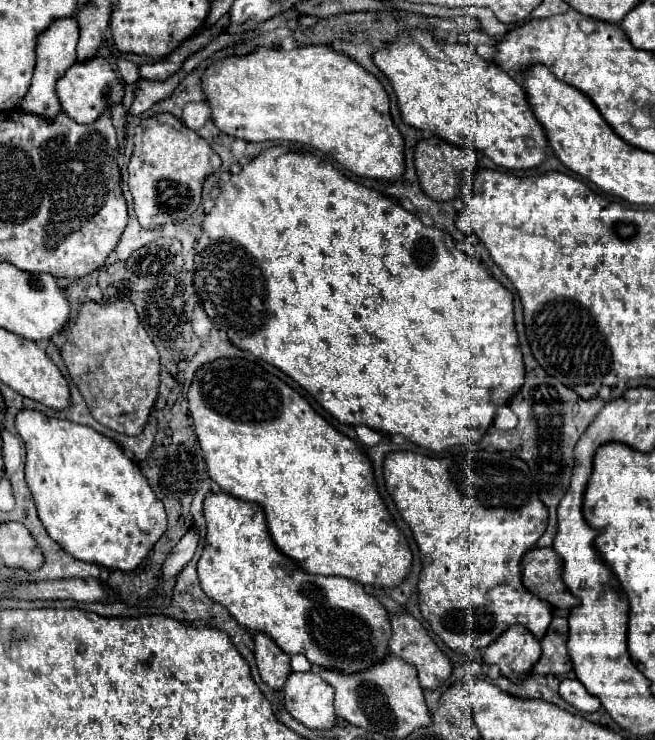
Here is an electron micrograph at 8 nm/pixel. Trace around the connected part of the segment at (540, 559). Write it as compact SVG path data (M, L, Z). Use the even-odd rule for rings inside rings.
M553 547L531 549L523 561L523 585L537 597L549 601L555 609L573 609L579 601L563 583L563 561Z

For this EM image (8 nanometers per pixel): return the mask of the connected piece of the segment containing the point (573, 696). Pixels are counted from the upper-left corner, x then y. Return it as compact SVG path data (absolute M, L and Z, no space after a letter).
M563 679L559 687L559 695L583 713L593 713L601 707L601 701L595 695L591 695L577 679Z

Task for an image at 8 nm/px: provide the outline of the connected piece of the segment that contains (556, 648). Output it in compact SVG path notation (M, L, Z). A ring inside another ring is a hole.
M555 617L547 629L547 635L541 639L543 655L539 663L533 667L533 675L559 675L569 673L573 669L569 651L567 651L567 639L569 639L569 623L567 617Z

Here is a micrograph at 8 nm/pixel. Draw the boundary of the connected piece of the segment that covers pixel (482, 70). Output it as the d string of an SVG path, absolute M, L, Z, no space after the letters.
M415 29L405 37L399 35L399 41L391 43L381 53L375 53L373 61L391 81L397 101L399 101L403 121L407 125L417 127L417 129L429 129L441 139L449 141L451 145L479 149L495 165L505 167L505 169L527 171L545 161L547 157L545 129L533 115L525 89L513 77L509 77L503 69L499 69L495 63L481 59L471 47L463 43L455 43L455 45L441 43L433 39L429 31Z

